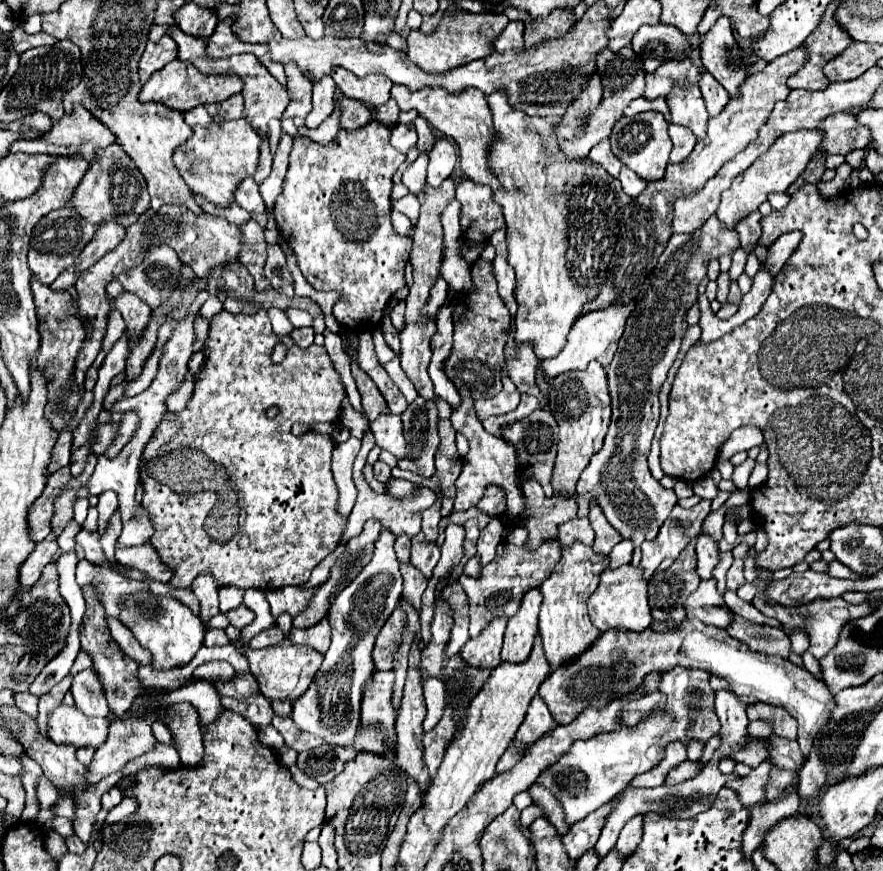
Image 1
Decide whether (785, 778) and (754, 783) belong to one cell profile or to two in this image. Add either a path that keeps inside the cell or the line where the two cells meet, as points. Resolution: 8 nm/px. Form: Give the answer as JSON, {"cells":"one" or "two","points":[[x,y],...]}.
{"cells":"two","points":[[767,800],[764,791],[764,785],[768,782],[769,772],[773,766]]}

